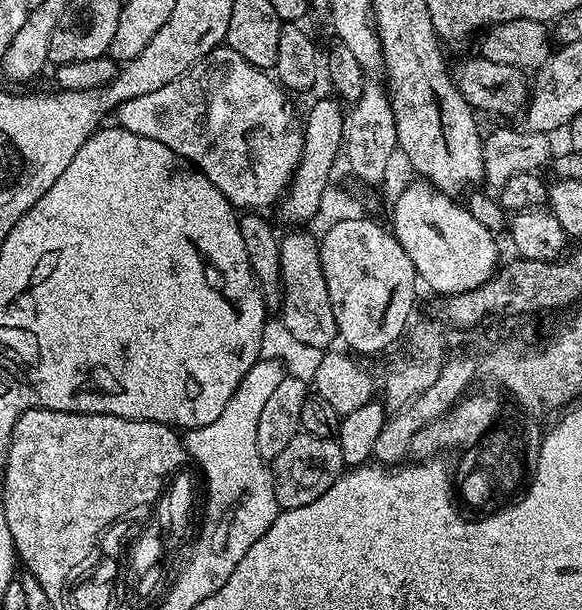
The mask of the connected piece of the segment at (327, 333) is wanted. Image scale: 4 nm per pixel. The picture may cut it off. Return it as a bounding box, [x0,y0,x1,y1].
[279,229,339,353]

